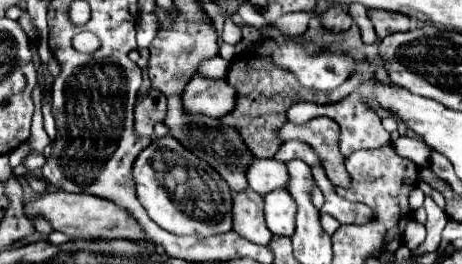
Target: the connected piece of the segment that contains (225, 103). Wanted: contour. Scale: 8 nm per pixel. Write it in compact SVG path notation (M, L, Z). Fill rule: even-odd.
M193 75L181 95L187 115L221 117L233 109L233 87L225 79L207 79Z

